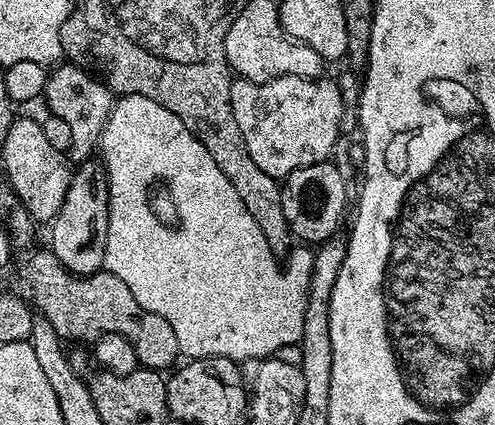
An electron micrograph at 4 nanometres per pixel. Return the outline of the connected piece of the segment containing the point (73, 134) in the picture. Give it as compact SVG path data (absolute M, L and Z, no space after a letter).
M60 63L48 74L42 101L48 104L47 112L51 116L64 120L70 126L71 152L84 153L91 158L97 152L100 136L110 119L114 104L112 90L89 70L71 63Z

